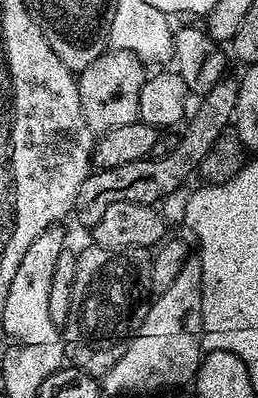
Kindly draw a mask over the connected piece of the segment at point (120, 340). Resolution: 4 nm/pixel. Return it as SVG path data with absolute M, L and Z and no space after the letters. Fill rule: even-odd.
M89 245L85 252L77 255L75 285L71 293L71 305L65 326L60 328L61 339L65 343L65 357L72 366L94 377L104 377L123 357L127 345L137 334L143 317L147 317L153 282L151 281L150 252L144 247L129 247L125 251L112 251L106 247Z

